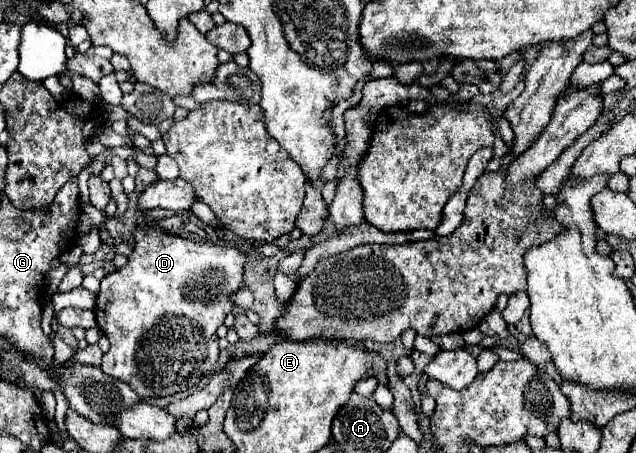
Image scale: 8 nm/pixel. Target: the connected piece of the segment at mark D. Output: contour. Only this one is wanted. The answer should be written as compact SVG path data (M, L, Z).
M159 227L135 231L135 241L129 263L111 275L105 275L101 291L97 293L97 323L111 343L111 349L103 355L101 369L119 381L125 381L143 399L175 395L199 385L201 379L213 371L219 355L215 331L225 315L233 311L229 295L243 287L245 255L233 247L213 243L201 245L193 239L169 235Z

